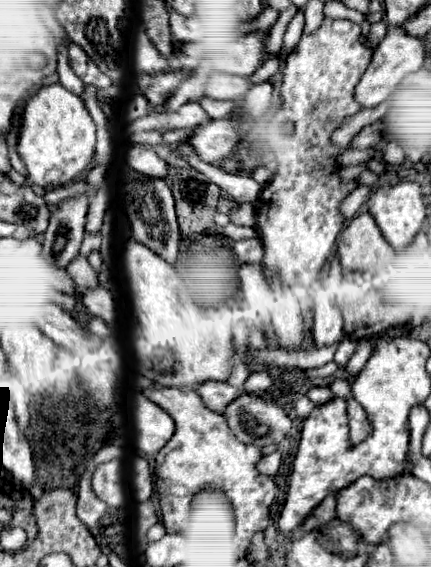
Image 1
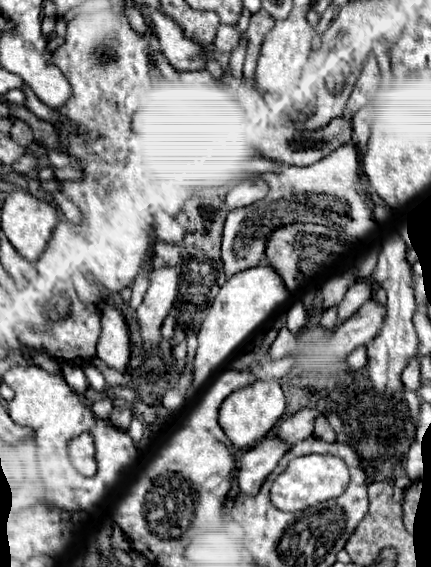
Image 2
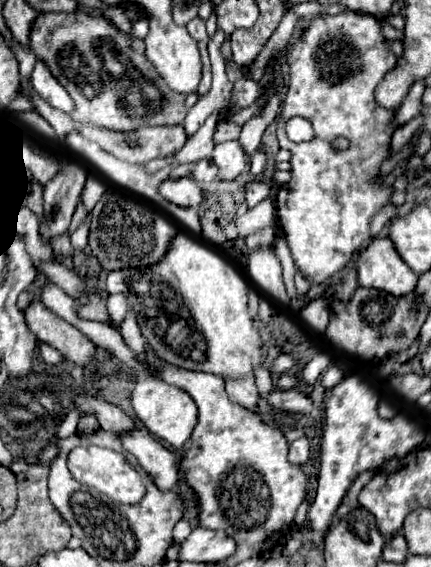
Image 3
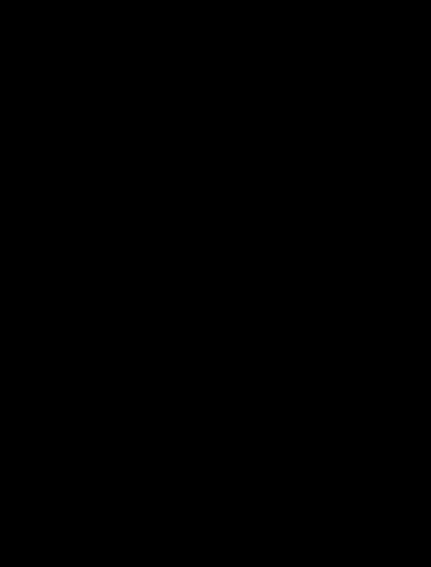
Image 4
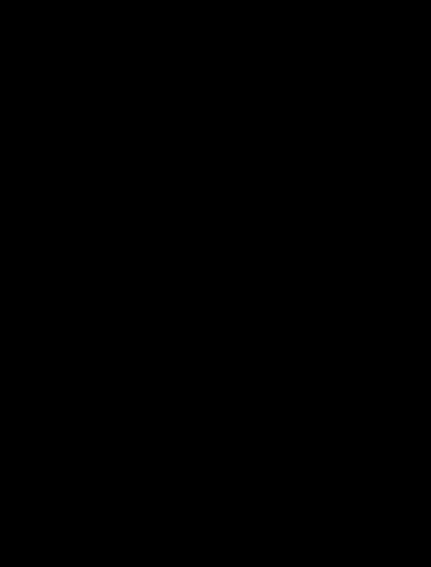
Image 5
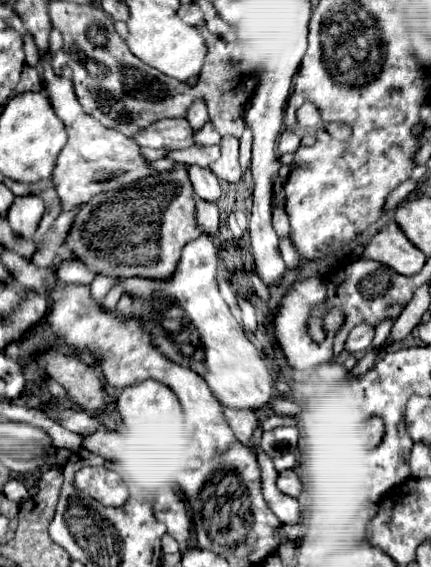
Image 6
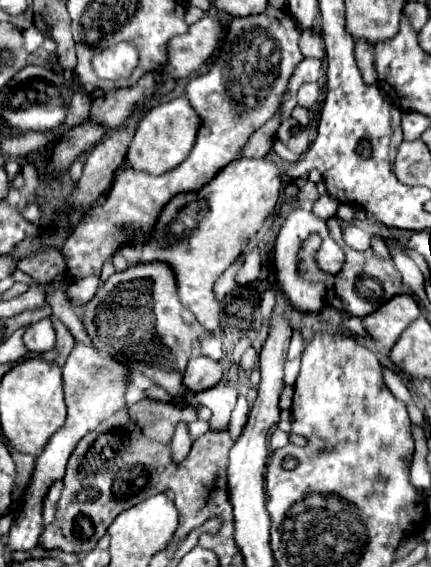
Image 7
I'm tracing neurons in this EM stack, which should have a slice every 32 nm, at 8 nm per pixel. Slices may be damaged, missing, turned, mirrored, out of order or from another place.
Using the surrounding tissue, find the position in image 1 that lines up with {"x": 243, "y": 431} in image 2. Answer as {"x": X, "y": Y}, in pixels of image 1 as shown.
{"x": 146, "y": 439}

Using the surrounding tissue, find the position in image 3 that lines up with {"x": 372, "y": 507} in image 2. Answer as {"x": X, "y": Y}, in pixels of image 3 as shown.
{"x": 44, "y": 490}

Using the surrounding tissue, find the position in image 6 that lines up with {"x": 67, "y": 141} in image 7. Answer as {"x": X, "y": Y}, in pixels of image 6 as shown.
{"x": 52, "y": 416}

